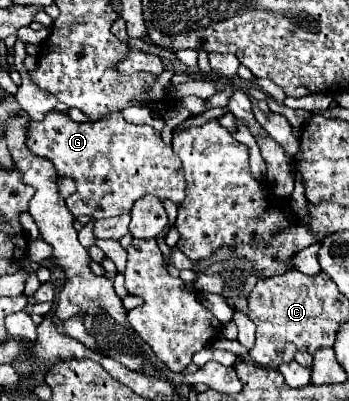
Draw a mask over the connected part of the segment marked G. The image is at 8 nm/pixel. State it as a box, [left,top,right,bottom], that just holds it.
[28,112,186,218]

